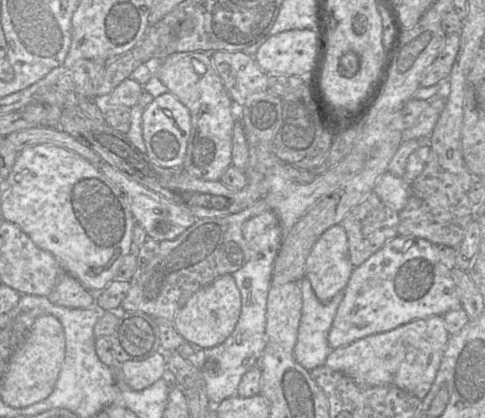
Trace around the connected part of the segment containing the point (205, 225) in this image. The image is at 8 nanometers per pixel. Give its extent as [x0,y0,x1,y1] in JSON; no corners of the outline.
[120,199,269,321]

